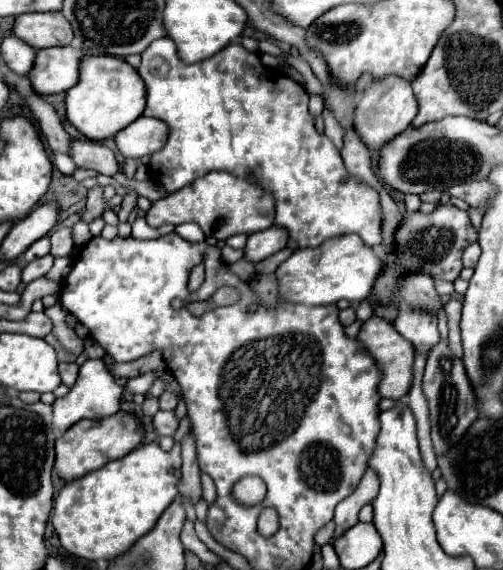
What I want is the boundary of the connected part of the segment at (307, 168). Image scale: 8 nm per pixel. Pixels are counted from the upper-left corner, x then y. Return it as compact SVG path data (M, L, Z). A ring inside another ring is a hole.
M158 38L154 40L154 44L150 44L146 48L146 52L142 52L142 64L138 68L138 74L142 76L142 80L146 82L146 88L148 88L148 104L146 104L146 110L144 114L146 116L154 116L154 118L160 118L164 120L168 126L170 126L170 138L166 142L166 146L152 154L150 158L150 172L156 174L156 182L160 186L164 186L164 190L168 194L192 184L196 178L202 178L206 176L208 172L214 172L214 170L220 170L220 172L230 172L234 176L240 176L240 178L246 178L250 176L254 180L254 184L258 184L260 188L264 190L270 190L270 194L274 196L276 200L276 220L274 224L284 228L288 232L288 238L296 240L298 242L298 248L318 248L324 240L330 240L334 236L342 236L342 234L358 234L366 246L370 248L376 248L382 244L382 210L380 210L380 200L378 200L378 192L374 192L374 188L370 188L368 184L364 184L362 180L356 180L354 176L350 176L350 172L346 172L346 166L342 162L342 156L340 156L340 150L332 144L332 140L324 134L320 134L316 128L314 128L314 116L308 112L308 92L292 82L290 78L276 78L276 80L266 80L266 70L254 70L250 68L250 52L242 46L242 44L230 44L226 46L224 50L220 50L216 56L203 60L202 62L194 64L184 64L178 56L178 50L176 50L176 44L166 38Z

